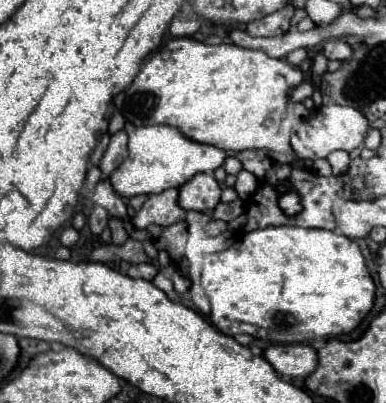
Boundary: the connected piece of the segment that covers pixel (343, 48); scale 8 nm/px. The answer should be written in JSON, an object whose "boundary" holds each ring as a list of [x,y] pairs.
{"boundary":[[[327,40],[323,46],[323,54],[327,60],[347,60],[351,58],[351,48],[349,44],[341,42],[341,40]]]}

